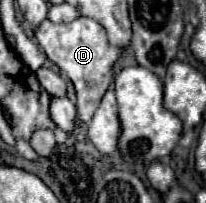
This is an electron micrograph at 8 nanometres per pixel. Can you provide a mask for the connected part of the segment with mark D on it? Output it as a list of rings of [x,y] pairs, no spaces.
[[[79,16],[73,22],[67,24],[55,24],[51,20],[45,20],[41,26],[35,28],[35,38],[47,58],[61,68],[63,74],[69,76],[69,80],[75,84],[77,92],[77,114],[83,122],[89,122],[99,108],[99,102],[107,88],[113,82],[113,64],[119,60],[123,48],[109,44],[105,28],[95,22],[93,18]]]

